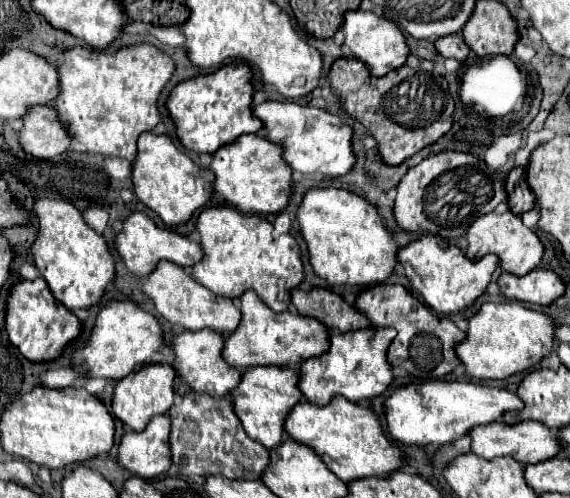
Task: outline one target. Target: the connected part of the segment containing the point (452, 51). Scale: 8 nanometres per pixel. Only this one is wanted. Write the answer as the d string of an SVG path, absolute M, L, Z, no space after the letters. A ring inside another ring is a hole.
M452 33L452 35L446 35L446 37L440 37L434 41L434 47L438 51L438 55L442 55L444 59L452 57L460 63L466 61L466 57L470 55L470 49L468 45L464 43L462 39L462 33Z

